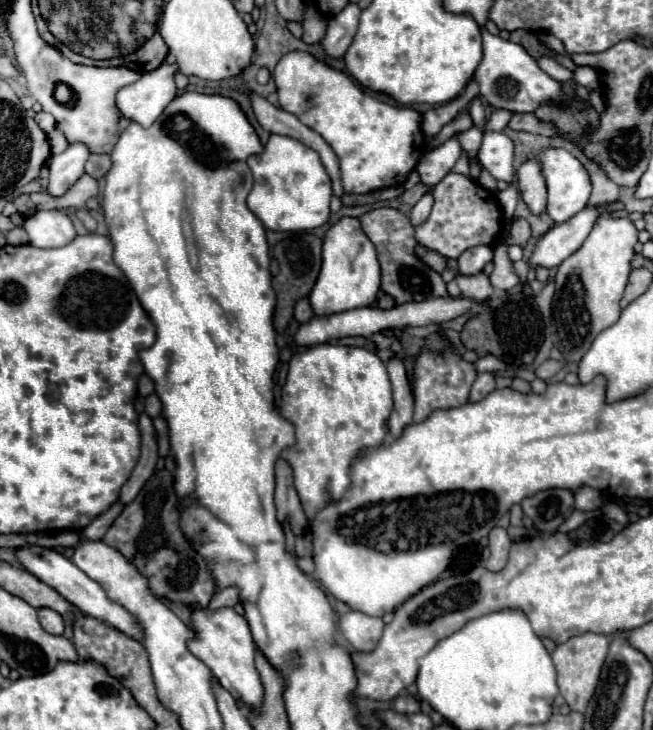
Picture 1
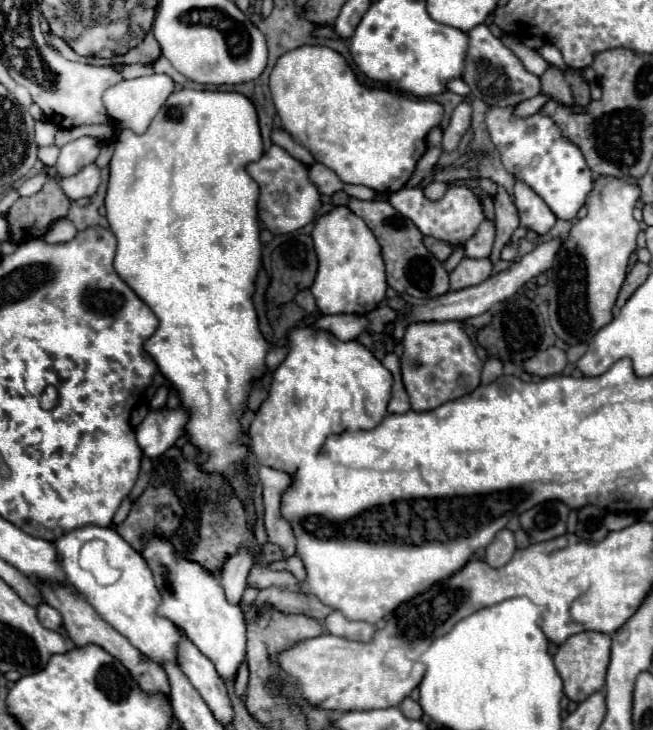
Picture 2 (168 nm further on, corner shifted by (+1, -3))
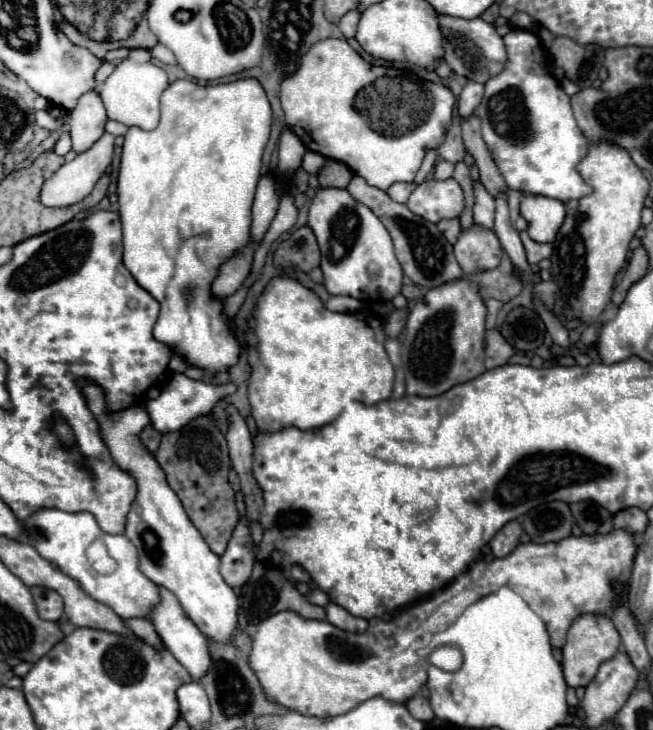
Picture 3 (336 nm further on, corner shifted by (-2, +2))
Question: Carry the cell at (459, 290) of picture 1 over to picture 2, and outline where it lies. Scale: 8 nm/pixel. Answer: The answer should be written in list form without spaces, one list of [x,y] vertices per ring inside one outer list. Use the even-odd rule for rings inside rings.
[[[463,258],[459,266],[451,272],[451,290],[463,290],[469,286],[477,286],[491,276],[491,270],[493,266],[489,258],[483,258],[483,260]]]

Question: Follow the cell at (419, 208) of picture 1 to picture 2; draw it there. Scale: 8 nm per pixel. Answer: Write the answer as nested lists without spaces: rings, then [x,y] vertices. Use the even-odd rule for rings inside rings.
[[[431,182],[423,188],[427,200],[439,200],[445,194],[445,190],[447,190],[447,184],[443,184],[443,182]]]

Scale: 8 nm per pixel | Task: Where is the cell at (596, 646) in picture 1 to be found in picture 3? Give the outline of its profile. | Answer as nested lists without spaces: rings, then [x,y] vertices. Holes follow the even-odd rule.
[[[602,613],[580,615],[570,625],[568,641],[566,641],[564,649],[562,649],[562,655],[564,655],[562,669],[564,669],[566,683],[570,687],[586,687],[594,679],[600,663],[612,659],[618,653],[618,649],[620,649],[620,635],[618,635],[618,631],[612,625],[608,615],[602,615]]]

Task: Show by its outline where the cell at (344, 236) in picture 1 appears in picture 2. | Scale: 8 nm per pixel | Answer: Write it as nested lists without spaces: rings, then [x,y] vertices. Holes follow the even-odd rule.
[[[337,206],[321,216],[313,228],[313,244],[319,258],[319,270],[311,292],[321,314],[369,314],[385,298],[385,266],[381,248],[367,228],[347,206]]]

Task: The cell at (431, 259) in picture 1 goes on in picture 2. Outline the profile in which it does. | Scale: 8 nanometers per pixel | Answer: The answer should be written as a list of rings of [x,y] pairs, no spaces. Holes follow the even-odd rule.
[[[433,240],[431,246],[429,246],[429,250],[433,252],[433,256],[435,256],[439,262],[445,262],[445,260],[449,258],[449,254],[453,252],[447,242],[439,242],[439,240]]]

